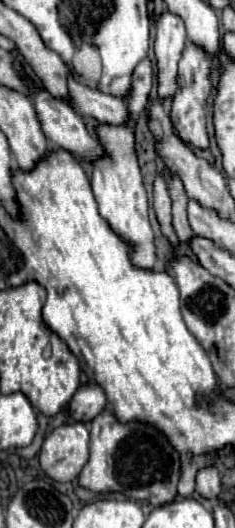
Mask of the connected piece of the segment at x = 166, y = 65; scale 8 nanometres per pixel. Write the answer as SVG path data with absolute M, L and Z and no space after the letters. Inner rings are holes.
M157 24L157 40L155 40L155 58L159 68L159 96L169 100L177 90L177 62L181 58L181 50L185 46L185 28L183 24Z

